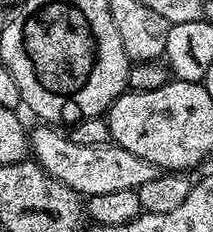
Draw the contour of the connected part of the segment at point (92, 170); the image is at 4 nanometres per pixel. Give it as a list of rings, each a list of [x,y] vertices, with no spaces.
[[[47,123],[37,124],[37,129],[34,128],[30,133],[30,153],[37,165],[41,165],[47,173],[54,179],[58,179],[62,183],[66,183],[68,187],[74,190],[75,193],[83,195],[85,198],[93,197],[94,195],[110,195],[110,191],[126,191],[127,189],[138,190],[142,187],[142,183],[146,183],[146,179],[154,179],[158,175],[157,167],[154,163],[150,163],[146,159],[142,159],[138,155],[134,155],[134,151],[126,151],[126,147],[109,143],[106,145],[95,145],[94,147],[85,147],[82,143],[74,143],[67,135],[67,132],[61,131],[59,128],[53,127]]]

